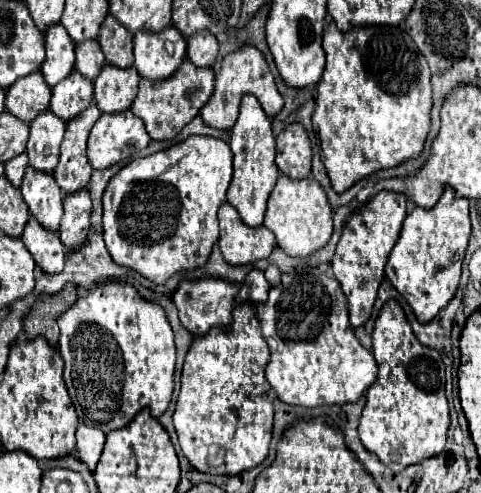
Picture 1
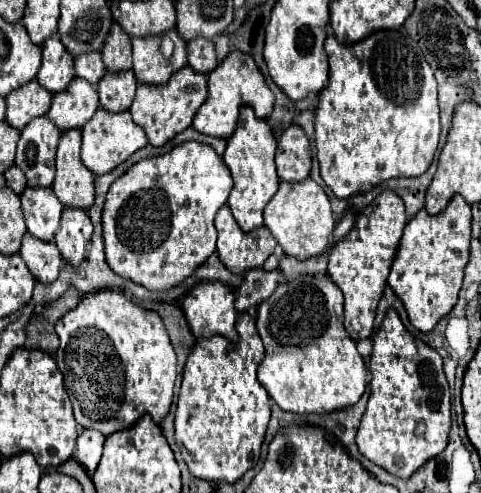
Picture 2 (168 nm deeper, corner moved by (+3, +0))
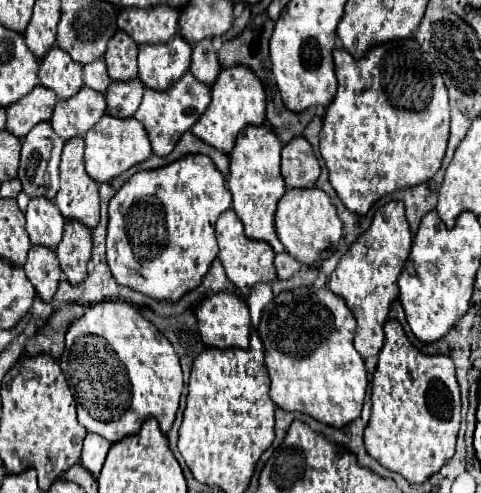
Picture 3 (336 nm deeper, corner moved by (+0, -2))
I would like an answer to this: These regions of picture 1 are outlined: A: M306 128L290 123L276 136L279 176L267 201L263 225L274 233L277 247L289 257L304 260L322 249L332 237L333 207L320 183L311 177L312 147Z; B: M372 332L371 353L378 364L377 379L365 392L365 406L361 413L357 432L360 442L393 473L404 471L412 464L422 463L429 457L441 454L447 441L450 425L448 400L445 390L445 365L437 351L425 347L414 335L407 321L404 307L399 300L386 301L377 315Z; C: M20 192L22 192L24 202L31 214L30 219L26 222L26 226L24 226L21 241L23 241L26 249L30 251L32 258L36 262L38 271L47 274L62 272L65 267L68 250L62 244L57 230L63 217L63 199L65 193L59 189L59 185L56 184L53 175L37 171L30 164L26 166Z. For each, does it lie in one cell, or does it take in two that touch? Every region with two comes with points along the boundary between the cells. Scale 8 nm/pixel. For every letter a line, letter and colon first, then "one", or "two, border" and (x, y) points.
A: two, border (280, 173), (298, 179), (310, 177)
B: one
C: two, border (31, 216), (43, 227), (56, 231)

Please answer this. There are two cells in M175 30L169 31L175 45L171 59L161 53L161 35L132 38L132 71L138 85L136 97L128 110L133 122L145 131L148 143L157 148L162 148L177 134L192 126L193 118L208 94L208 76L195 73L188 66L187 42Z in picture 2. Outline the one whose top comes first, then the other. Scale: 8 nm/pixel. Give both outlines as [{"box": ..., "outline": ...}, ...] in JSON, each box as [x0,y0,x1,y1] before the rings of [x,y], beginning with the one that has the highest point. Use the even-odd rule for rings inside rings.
[{"box":[132,30,188,85],"outline":[[[175,30],[169,31],[175,45],[171,59],[161,53],[161,35],[132,38],[132,71],[137,82],[162,85],[170,81],[172,74],[188,66],[187,42]]]},{"box":[129,66,208,148],"outline":[[[184,66],[172,74],[170,81],[162,85],[148,85],[138,82],[136,97],[129,107],[133,122],[143,128],[148,143],[162,148],[177,134],[192,126],[193,118],[208,94],[208,76],[195,73],[194,69]]]}]

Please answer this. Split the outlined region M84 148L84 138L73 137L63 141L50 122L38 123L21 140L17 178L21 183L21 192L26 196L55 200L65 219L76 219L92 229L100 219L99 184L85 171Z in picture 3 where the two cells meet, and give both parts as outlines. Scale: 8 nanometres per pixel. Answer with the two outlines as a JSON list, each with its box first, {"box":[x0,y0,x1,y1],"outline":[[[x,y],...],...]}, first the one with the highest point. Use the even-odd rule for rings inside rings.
[{"box":[17,122,65,200],"outline":[[[50,122],[38,123],[21,140],[21,154],[17,178],[21,183],[21,192],[30,198],[46,197],[55,200],[59,191],[59,166],[65,141],[58,137]]]},{"box":[55,137,100,229],"outline":[[[73,137],[65,141],[59,166],[59,191],[55,196],[55,203],[65,219],[76,219],[86,225],[86,228],[92,229],[100,219],[99,184],[85,171],[84,148],[85,142],[82,137]]]}]

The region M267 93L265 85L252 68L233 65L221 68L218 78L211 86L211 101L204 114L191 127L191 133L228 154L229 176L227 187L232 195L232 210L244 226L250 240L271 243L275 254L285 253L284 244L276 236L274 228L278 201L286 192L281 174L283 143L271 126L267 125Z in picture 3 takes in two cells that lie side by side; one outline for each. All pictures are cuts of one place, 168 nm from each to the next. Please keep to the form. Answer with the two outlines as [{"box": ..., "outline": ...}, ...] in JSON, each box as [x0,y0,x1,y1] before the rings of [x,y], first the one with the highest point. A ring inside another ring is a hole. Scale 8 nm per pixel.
[{"box":[191,65,267,154],"outline":[[[233,65],[221,68],[218,78],[211,86],[211,101],[204,114],[191,127],[191,133],[198,139],[230,154],[236,138],[248,125],[262,125],[267,122],[267,93],[265,85],[252,68],[245,65]]]},{"box":[227,125,286,254],"outline":[[[248,125],[236,138],[229,157],[229,176],[227,187],[232,195],[232,210],[244,226],[246,237],[250,240],[271,243],[275,254],[285,253],[284,244],[276,236],[274,228],[275,212],[278,201],[286,192],[286,184],[281,174],[281,152],[283,143],[271,126]]]}]

